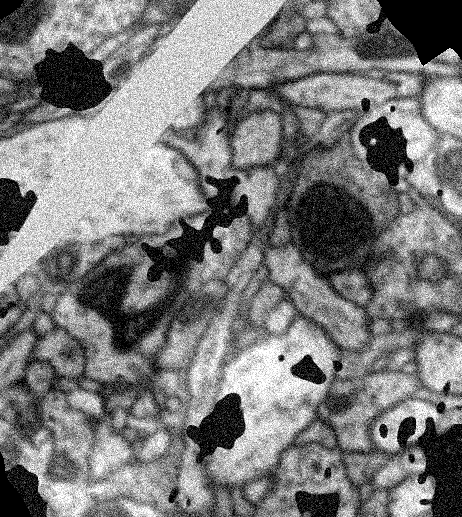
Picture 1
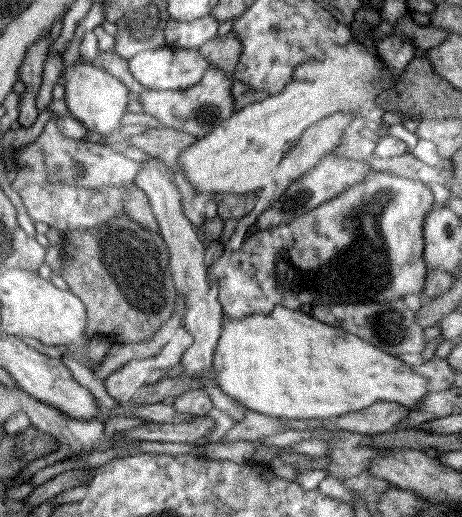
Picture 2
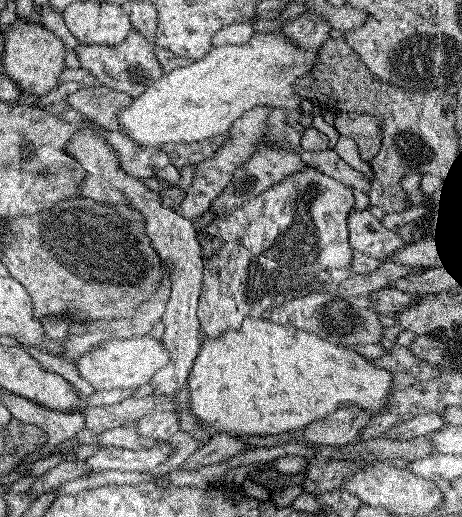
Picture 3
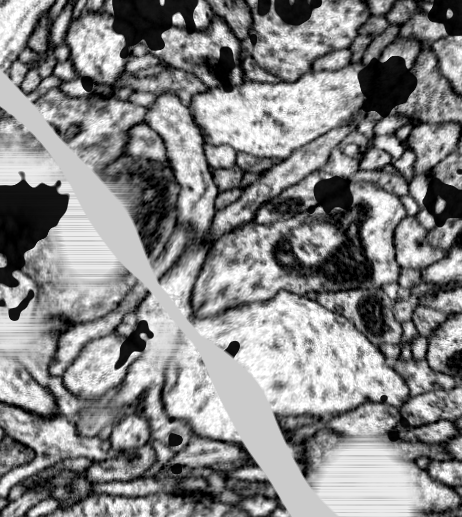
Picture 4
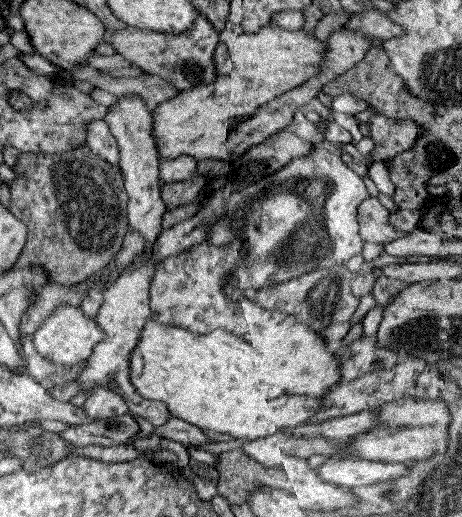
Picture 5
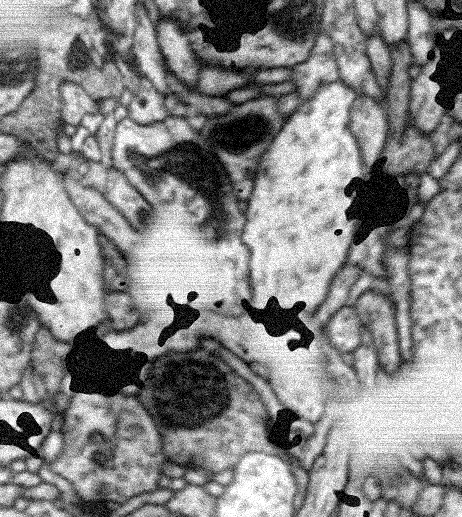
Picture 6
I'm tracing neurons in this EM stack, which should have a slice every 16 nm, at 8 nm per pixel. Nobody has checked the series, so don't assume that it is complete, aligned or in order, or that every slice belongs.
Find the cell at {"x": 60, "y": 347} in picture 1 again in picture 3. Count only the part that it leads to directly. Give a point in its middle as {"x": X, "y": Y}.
{"x": 366, "y": 235}

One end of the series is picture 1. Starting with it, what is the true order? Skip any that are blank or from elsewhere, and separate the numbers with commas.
1, 5, 4, 6, 2, 3

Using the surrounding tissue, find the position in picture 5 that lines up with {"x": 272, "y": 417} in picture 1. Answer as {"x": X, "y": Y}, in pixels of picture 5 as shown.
{"x": 241, "y": 62}

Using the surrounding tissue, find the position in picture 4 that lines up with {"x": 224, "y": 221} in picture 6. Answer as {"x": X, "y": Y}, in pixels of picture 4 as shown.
{"x": 298, "y": 275}

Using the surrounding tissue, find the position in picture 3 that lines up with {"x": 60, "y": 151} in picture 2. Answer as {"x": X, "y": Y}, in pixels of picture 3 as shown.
{"x": 11, "y": 130}

